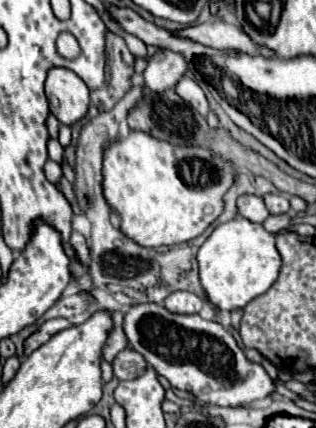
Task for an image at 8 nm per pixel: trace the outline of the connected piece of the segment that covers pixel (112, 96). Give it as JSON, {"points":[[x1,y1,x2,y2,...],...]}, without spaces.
{"points":[[112,32,106,34,106,56,108,56,110,76,102,88,90,92,92,104,102,112,112,110,116,102,124,98,124,94,132,86,132,76,134,76,134,56,128,52,126,42]]}

